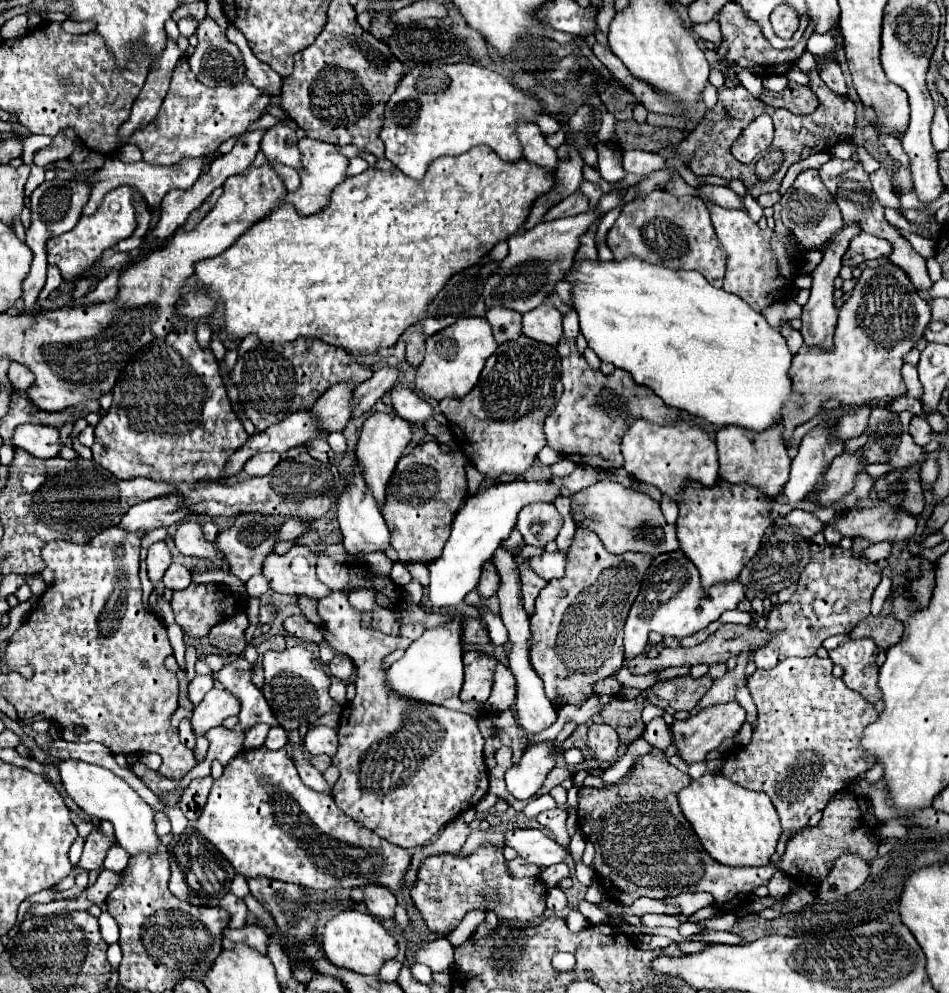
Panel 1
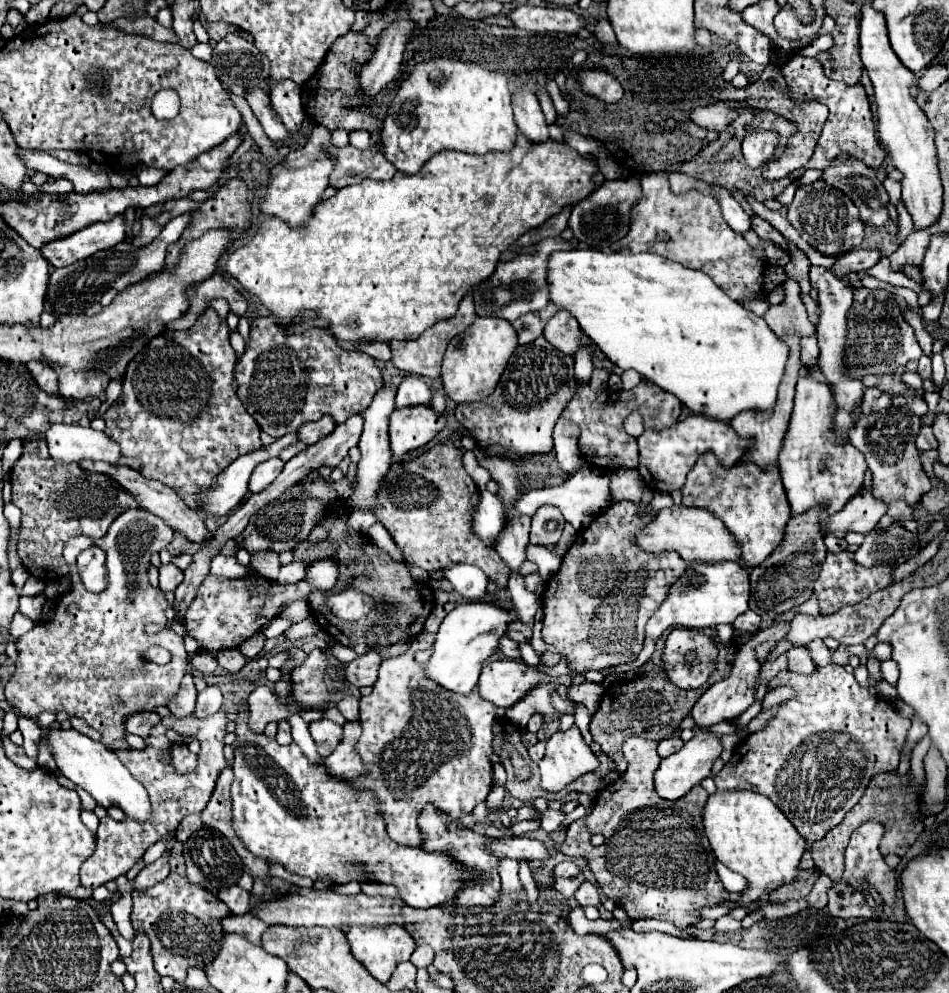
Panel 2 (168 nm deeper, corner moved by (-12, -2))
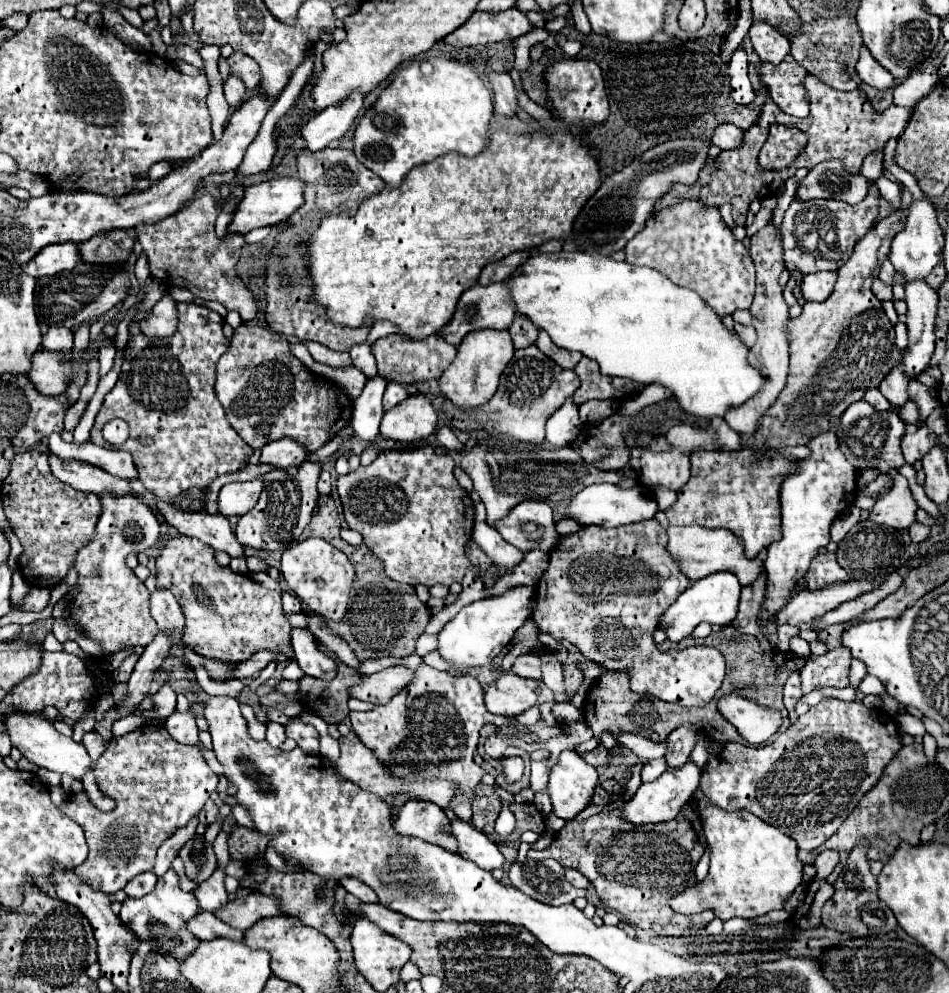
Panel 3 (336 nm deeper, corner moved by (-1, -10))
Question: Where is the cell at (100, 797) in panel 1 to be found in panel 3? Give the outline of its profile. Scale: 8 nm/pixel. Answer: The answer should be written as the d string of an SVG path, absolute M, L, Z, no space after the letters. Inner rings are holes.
M15 712L15 714L9 714L3 722L5 722L5 728L11 736L13 746L19 748L19 752L27 760L31 760L33 764L37 764L41 768L47 768L47 770L53 770L59 776L67 774L75 780L81 780L87 772L93 770L93 762L91 762L91 756L87 754L85 746L81 742L75 742L73 738L65 738L63 734L59 734L47 718Z

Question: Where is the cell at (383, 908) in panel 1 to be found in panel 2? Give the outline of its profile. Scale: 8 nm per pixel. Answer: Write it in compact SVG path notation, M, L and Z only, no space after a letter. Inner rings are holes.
M362 882L362 892L368 896L390 896L396 898L398 890L394 886L386 886L386 884L378 884L378 882Z

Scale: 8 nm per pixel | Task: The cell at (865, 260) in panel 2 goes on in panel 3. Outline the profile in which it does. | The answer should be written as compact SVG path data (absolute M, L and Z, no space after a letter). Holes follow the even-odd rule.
M837 270L833 272L819 272L819 274L807 274L803 276L803 296L809 302L823 302L831 292L833 292L833 284L837 278Z

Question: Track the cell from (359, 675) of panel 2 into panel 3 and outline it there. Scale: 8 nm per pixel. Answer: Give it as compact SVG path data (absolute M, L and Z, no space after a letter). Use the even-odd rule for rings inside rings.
M401 666L385 668L381 672L363 676L359 684L351 686L349 694L363 702L383 704L383 702L389 702L401 688L405 688L411 682L411 674L413 674L411 670Z

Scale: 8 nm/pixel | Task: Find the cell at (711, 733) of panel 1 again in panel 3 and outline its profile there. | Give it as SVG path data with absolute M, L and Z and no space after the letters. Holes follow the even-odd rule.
M687 762L677 770L665 770L657 780L641 784L637 794L625 804L623 816L633 822L633 824L657 824L657 822L667 822L677 816L681 806L693 796L693 792L699 788L699 778L701 778L701 768L695 762Z

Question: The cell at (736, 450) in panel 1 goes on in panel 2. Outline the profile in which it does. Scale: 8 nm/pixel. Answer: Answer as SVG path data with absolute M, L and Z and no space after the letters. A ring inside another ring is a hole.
M790 334L790 336L780 336L788 346L790 346L790 356L788 356L788 362L786 362L786 370L784 370L784 378L782 378L782 384L780 384L780 390L778 390L778 402L774 406L774 410L766 410L766 412L756 412L756 410L744 410L740 412L730 424L732 428L738 432L738 436L742 438L750 438L754 440L754 446L746 452L748 458L752 458L758 466L762 468L768 468L768 466L776 466L778 464L778 454L780 454L780 448L782 448L782 440L784 440L784 434L788 430L788 422L790 422L790 414L792 414L792 402L794 402L794 388L796 388L796 382L798 382L798 374L800 374L800 368L802 368L802 362L800 362L800 336L796 334Z

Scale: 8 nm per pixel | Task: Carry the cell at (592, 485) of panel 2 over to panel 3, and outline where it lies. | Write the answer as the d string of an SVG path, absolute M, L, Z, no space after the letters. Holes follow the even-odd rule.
M591 484L585 490L577 492L575 498L565 506L565 516L575 520L579 526L603 526L613 528L621 524L631 524L639 520L649 520L657 512L657 502L651 492L635 486L631 490L621 490L615 484Z

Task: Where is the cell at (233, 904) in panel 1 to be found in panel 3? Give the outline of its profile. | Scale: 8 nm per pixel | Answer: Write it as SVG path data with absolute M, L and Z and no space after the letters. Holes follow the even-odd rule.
M217 866L215 874L207 882L197 886L195 896L199 900L199 908L201 910L215 912L215 910L219 910L219 906L225 906L229 902L223 882L225 882L225 868Z

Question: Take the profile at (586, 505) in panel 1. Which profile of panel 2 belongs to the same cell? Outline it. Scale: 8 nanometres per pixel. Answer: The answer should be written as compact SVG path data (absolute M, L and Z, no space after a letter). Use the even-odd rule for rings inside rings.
M670 506L660 510L660 514L650 522L650 526L638 532L636 542L646 552L674 550L686 562L726 562L726 560L738 562L742 556L742 550L738 550L740 544L734 540L732 532L724 526L724 522L702 508Z

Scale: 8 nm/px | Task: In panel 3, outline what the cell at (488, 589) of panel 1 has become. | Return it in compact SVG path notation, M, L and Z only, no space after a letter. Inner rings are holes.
M420 444L415 448L381 452L369 466L359 466L355 472L349 472L347 476L341 476L337 480L337 490L343 504L347 526L363 534L365 544L383 562L385 574L391 580L405 582L411 586L415 584L451 586L453 582L463 582L465 572L473 570L483 580L483 584L489 586L491 582L495 582L499 576L505 574L505 572L497 574L495 566L481 572L477 566L469 564L467 544L471 540L471 530L475 524L475 506L469 494L457 484L453 468L455 462L449 452L437 456L435 446Z

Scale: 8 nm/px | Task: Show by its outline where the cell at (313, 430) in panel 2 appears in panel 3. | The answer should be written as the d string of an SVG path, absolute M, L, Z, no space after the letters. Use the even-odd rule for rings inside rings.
M281 438L279 442L271 442L261 450L261 462L265 464L291 466L291 464L301 464L305 458L307 458L307 450L291 442L291 438Z

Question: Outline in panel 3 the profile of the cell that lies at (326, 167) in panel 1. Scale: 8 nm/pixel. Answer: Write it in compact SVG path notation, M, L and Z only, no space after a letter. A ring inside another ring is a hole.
M273 178L267 182L259 182L253 184L245 190L245 196L241 200L241 204L235 210L233 222L231 222L231 230L239 232L239 234L247 234L253 228L259 226L273 226L281 220L287 220L297 208L303 206L305 198L303 198L303 190L305 190L305 182L301 178Z

